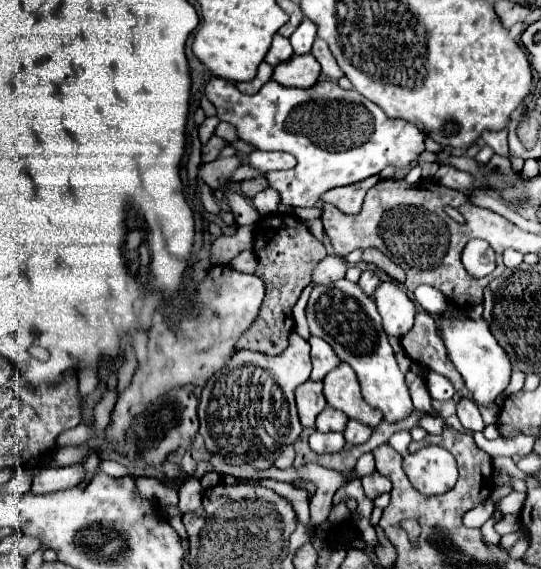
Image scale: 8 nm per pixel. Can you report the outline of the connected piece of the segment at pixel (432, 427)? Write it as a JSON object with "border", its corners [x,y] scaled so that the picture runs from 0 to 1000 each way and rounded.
{"border":[[[787,726],[787,729],[780,729],[780,733],[776,733],[773,747],[780,747],[780,754],[784,754],[784,757],[791,757],[795,764],[806,764],[810,757],[817,757],[821,740],[817,740],[813,733],[802,733],[802,729]]]}

